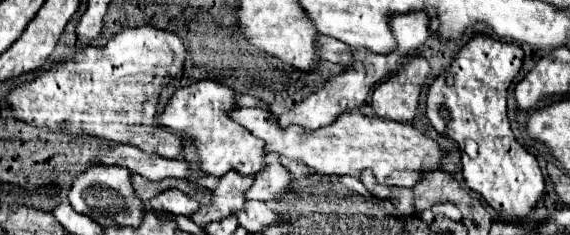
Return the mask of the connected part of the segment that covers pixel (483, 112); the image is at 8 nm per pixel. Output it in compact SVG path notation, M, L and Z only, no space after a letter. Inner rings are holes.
M475 35L467 45L463 45L451 61L451 67L447 73L433 79L427 95L427 119L429 123L441 133L443 137L453 139L459 149L463 151L465 139L473 139L477 143L477 157L471 159L469 155L461 153L461 171L463 179L467 181L471 191L477 191L495 211L505 215L517 215L525 217L529 211L537 205L537 201L545 193L545 181L543 173L539 169L539 163L533 155L529 155L513 137L513 131L507 121L507 89L513 81L513 77L519 73L523 65L523 49L519 45L507 45L503 41L495 41L485 35ZM443 111L449 111L449 117L443 117Z

